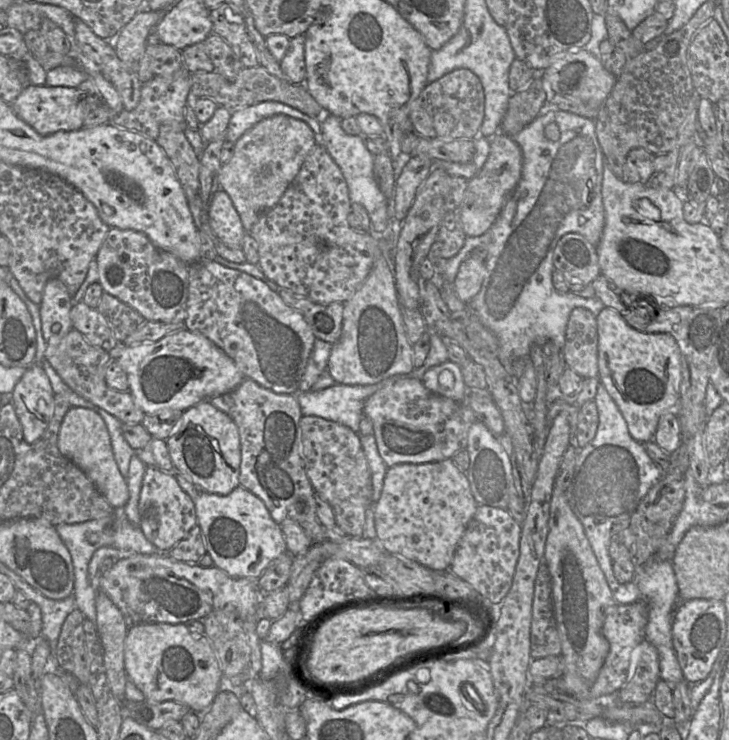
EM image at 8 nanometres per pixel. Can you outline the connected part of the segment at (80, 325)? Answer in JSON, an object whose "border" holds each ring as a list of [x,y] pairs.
{"border":[[[82,301],[72,305],[70,319],[72,327],[82,333],[93,346],[101,346],[102,349],[110,351],[119,343],[103,315]]]}

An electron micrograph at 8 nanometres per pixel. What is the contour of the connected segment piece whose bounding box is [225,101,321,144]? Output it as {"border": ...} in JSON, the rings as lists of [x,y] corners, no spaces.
{"border":[[[264,101],[244,108],[232,110],[231,118],[226,130],[226,140],[235,143],[247,130],[256,123],[276,114],[284,114],[304,121],[316,135],[316,142],[321,143],[321,123],[284,103]]]}

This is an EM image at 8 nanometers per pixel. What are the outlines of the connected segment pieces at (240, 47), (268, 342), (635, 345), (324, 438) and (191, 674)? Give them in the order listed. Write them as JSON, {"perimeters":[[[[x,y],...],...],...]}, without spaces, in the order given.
{"perimeters":[[[[227,2],[210,10],[212,32],[222,37],[234,49],[244,68],[260,66],[255,46],[241,16]]],[[[200,260],[188,266],[188,297],[184,328],[197,332],[223,350],[245,378],[277,394],[296,394],[316,337],[303,316],[288,306],[266,283],[245,272],[225,267],[215,260]]],[[[605,307],[598,316],[598,377],[621,411],[632,438],[644,444],[653,440],[660,417],[677,408],[682,381],[681,353],[668,333],[643,333],[631,327],[613,308]]],[[[302,416],[299,425],[305,472],[315,493],[332,507],[342,501],[371,506],[371,472],[360,435],[347,426],[316,416]]],[[[144,623],[137,624],[128,628],[126,638],[124,641],[124,669],[127,678],[131,680],[135,686],[143,693],[145,700],[149,702],[164,702],[175,701],[187,705],[191,711],[195,713],[205,712],[213,703],[216,695],[220,691],[220,682],[222,671],[219,667],[216,652],[207,636],[193,636],[184,623],[170,624],[170,623]]]]}

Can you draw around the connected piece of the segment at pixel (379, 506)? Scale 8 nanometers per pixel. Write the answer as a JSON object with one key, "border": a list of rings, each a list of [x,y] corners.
{"border":[[[452,459],[423,464],[398,464],[388,468],[380,499],[374,505],[376,539],[385,552],[417,562],[435,572],[449,570],[454,553],[473,518],[477,502],[469,481]]]}

